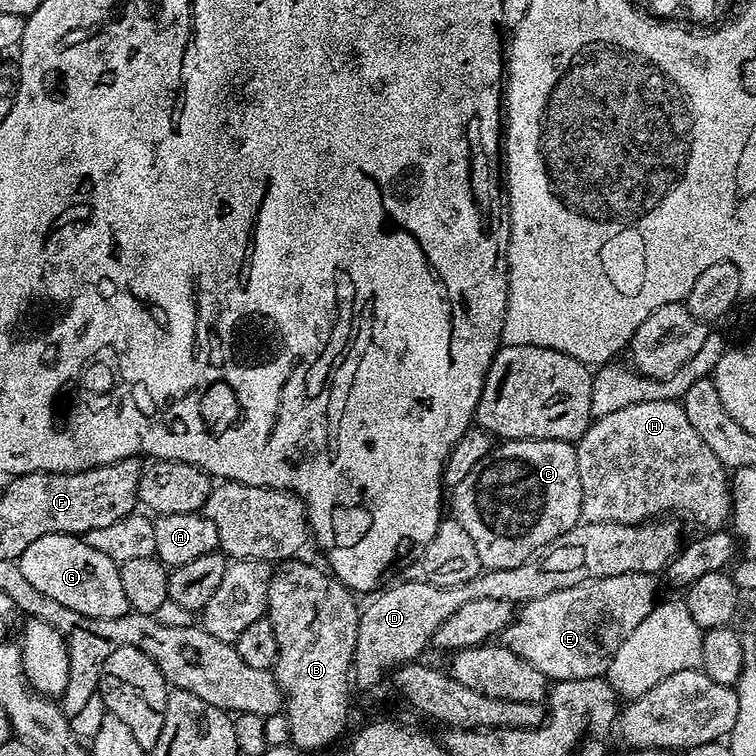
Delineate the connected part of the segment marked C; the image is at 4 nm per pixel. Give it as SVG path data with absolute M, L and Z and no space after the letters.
M506 440L497 443L490 450L490 454L486 454L486 458L482 458L482 462L478 462L478 466L474 466L474 470L470 470L470 474L466 474L466 478L462 478L462 482L458 482L458 486L451 489L450 495L452 495L451 515L470 534L475 543L475 549L478 550L478 558L485 569L522 566L522 562L526 562L526 558L530 558L535 552L542 550L542 546L554 542L554 538L566 534L566 530L581 523L582 482L578 479L578 458L576 457L575 443L567 440Z

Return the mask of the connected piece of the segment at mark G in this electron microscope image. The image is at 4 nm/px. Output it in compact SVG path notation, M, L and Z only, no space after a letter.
M67 532L46 534L42 538L30 542L30 546L26 546L26 550L22 550L18 563L22 575L26 577L26 582L30 582L30 586L34 586L34 590L42 590L42 594L46 594L46 598L54 598L58 602L62 602L62 606L70 606L70 610L78 610L83 616L118 618L130 610L119 577L120 564L111 560L100 550L88 545L86 540L79 535Z

